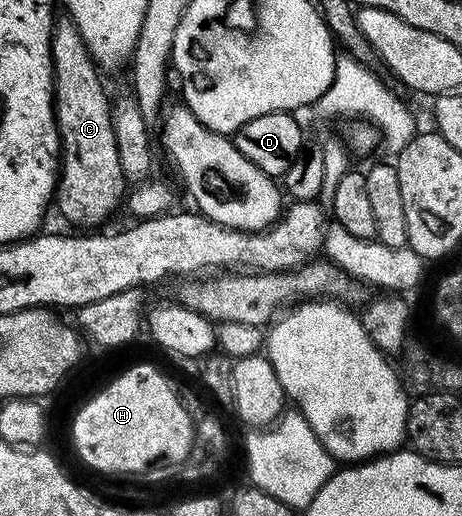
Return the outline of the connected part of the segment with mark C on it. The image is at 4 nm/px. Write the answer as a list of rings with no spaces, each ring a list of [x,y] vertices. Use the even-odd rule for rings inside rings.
[[[62,17],[55,22],[54,36],[50,38],[50,52],[52,53],[52,61],[54,62],[54,119],[58,122],[58,142],[60,144],[60,170],[58,172],[58,185],[56,188],[56,207],[58,203],[58,211],[71,223],[71,228],[74,229],[98,229],[102,222],[117,209],[118,206],[123,206],[124,200],[128,195],[128,184],[124,177],[124,169],[120,169],[120,153],[116,153],[116,133],[112,125],[112,113],[110,108],[112,106],[111,96],[106,96],[106,87],[102,84],[102,79],[99,68],[95,61],[88,53],[82,38],[74,23],[68,17]]]

